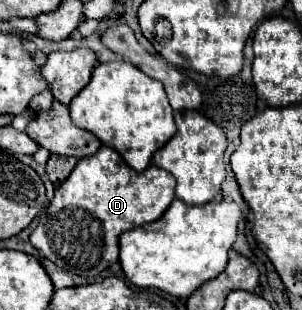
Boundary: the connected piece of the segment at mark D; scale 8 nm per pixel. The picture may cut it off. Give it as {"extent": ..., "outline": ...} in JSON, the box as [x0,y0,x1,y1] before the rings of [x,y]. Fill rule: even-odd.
{"extent":[30,146,174,278],"outline":[[[102,146],[96,154],[78,160],[68,180],[64,180],[58,186],[52,202],[46,208],[48,218],[38,218],[38,226],[30,234],[30,244],[38,252],[44,252],[44,256],[50,262],[68,270],[70,274],[92,278],[118,262],[116,248],[118,248],[118,236],[122,232],[158,220],[172,204],[172,200],[174,200],[174,176],[170,172],[158,166],[148,166],[144,172],[136,172],[120,158],[120,154],[116,154],[116,150]]]}

